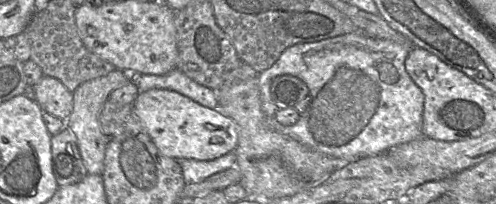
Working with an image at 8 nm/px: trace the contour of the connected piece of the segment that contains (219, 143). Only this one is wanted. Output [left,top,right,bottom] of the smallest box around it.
[133,90,238,161]

